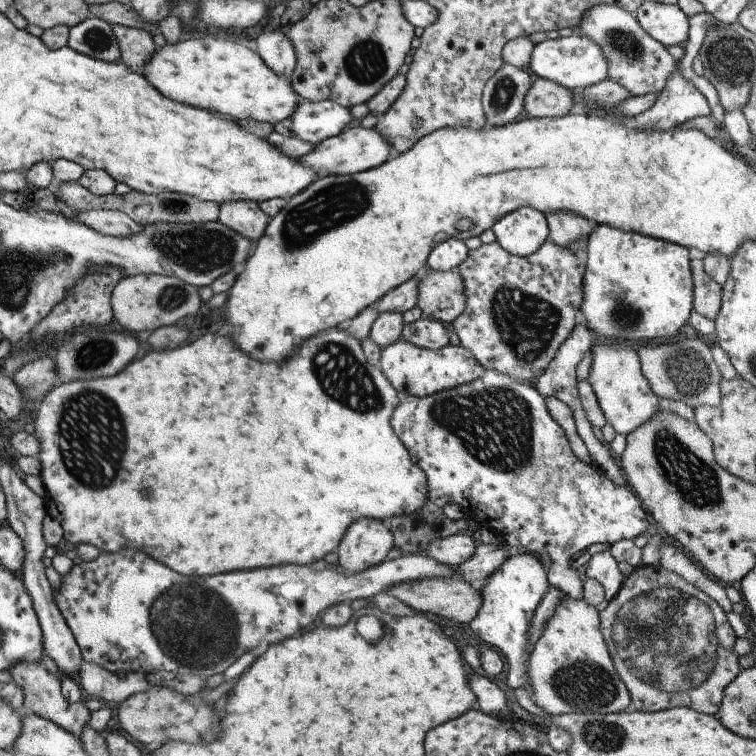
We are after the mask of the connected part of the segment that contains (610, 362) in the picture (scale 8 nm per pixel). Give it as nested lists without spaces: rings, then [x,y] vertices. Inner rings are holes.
[[[606,339],[602,344],[596,341],[589,353],[592,364],[587,381],[595,392],[607,423],[611,424],[617,433],[627,436],[661,410],[659,397],[652,392],[650,383],[642,374],[638,353],[627,343],[610,339]]]

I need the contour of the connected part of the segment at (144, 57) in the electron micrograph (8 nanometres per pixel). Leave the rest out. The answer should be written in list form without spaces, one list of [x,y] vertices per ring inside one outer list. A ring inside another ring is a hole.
[[[114,23],[111,24],[111,27],[121,50],[122,62],[127,67],[142,71],[143,66],[156,50],[156,44],[150,32]]]

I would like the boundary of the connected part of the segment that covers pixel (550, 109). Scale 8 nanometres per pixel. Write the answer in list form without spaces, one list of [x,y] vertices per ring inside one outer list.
[[[536,78],[527,90],[524,117],[563,117],[574,106],[573,91],[554,81]]]

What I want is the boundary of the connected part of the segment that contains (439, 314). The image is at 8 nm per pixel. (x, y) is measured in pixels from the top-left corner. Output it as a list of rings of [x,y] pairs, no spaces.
[[[426,268],[419,277],[417,306],[423,316],[440,322],[454,322],[466,308],[463,278],[455,269],[432,271]]]

